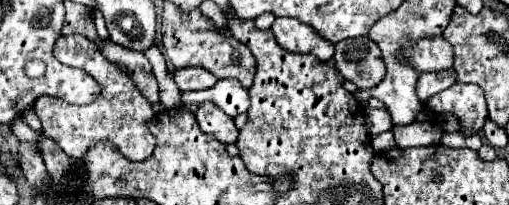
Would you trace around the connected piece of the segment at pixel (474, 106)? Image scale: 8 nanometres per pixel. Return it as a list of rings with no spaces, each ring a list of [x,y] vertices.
[[[455,82],[451,88],[425,100],[423,108],[433,110],[435,120],[455,116],[459,120],[459,132],[465,136],[477,134],[487,120],[485,96],[477,84]]]

